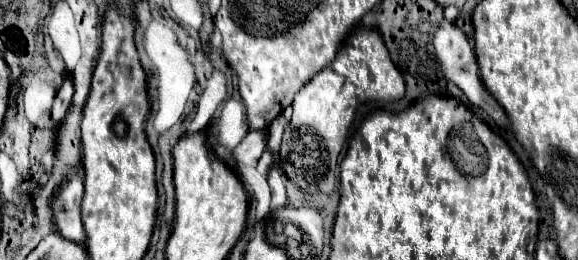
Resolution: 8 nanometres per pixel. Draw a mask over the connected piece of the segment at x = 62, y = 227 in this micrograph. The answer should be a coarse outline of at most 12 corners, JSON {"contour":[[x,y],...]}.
{"contour":[[77,172],[53,196],[57,230],[85,244],[83,180]]}

